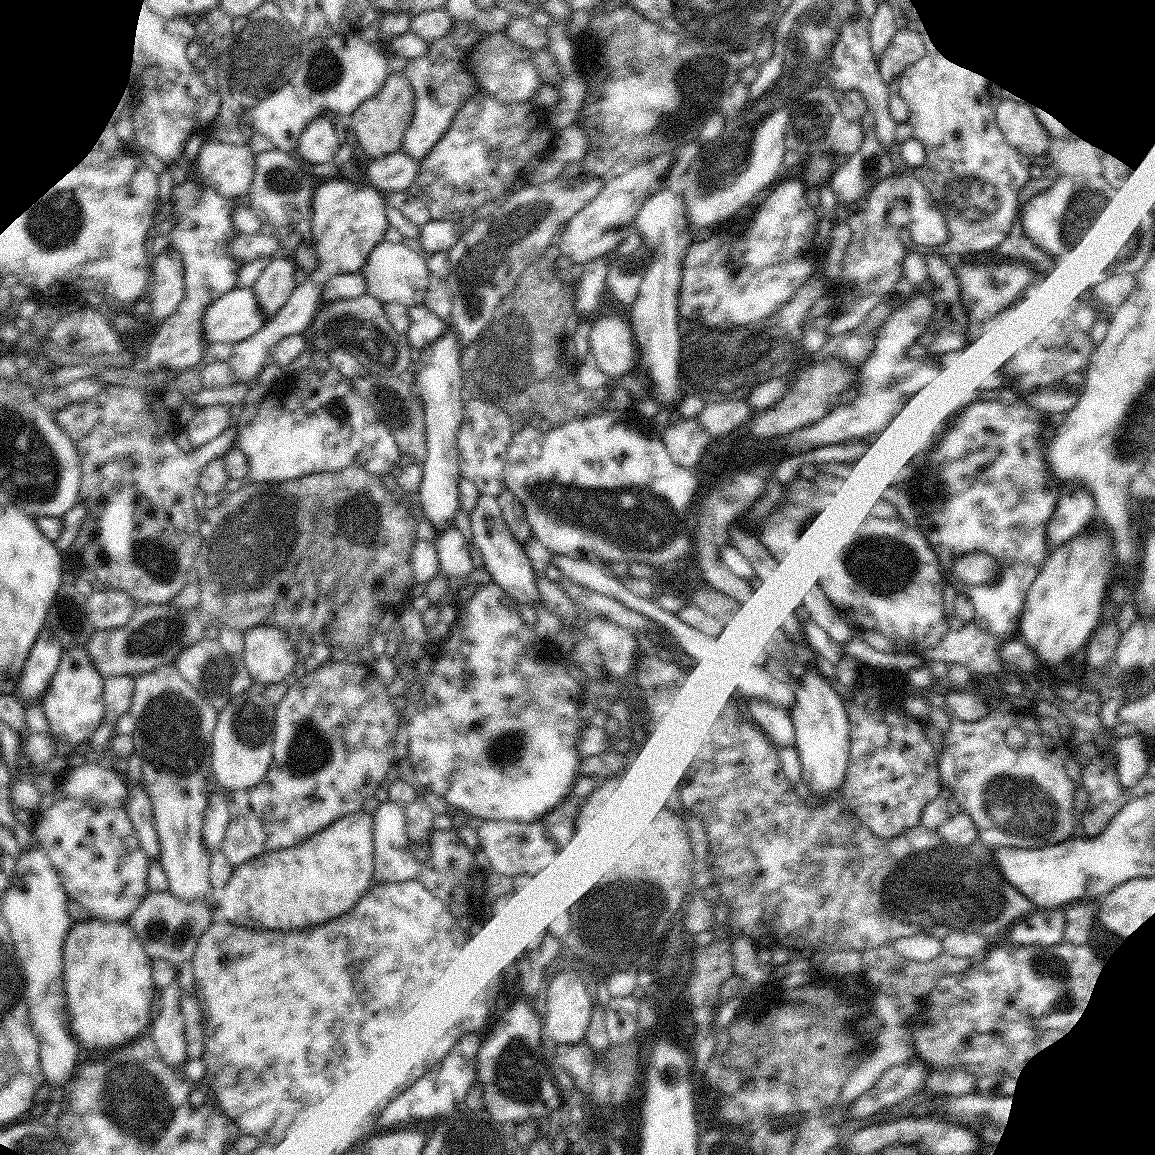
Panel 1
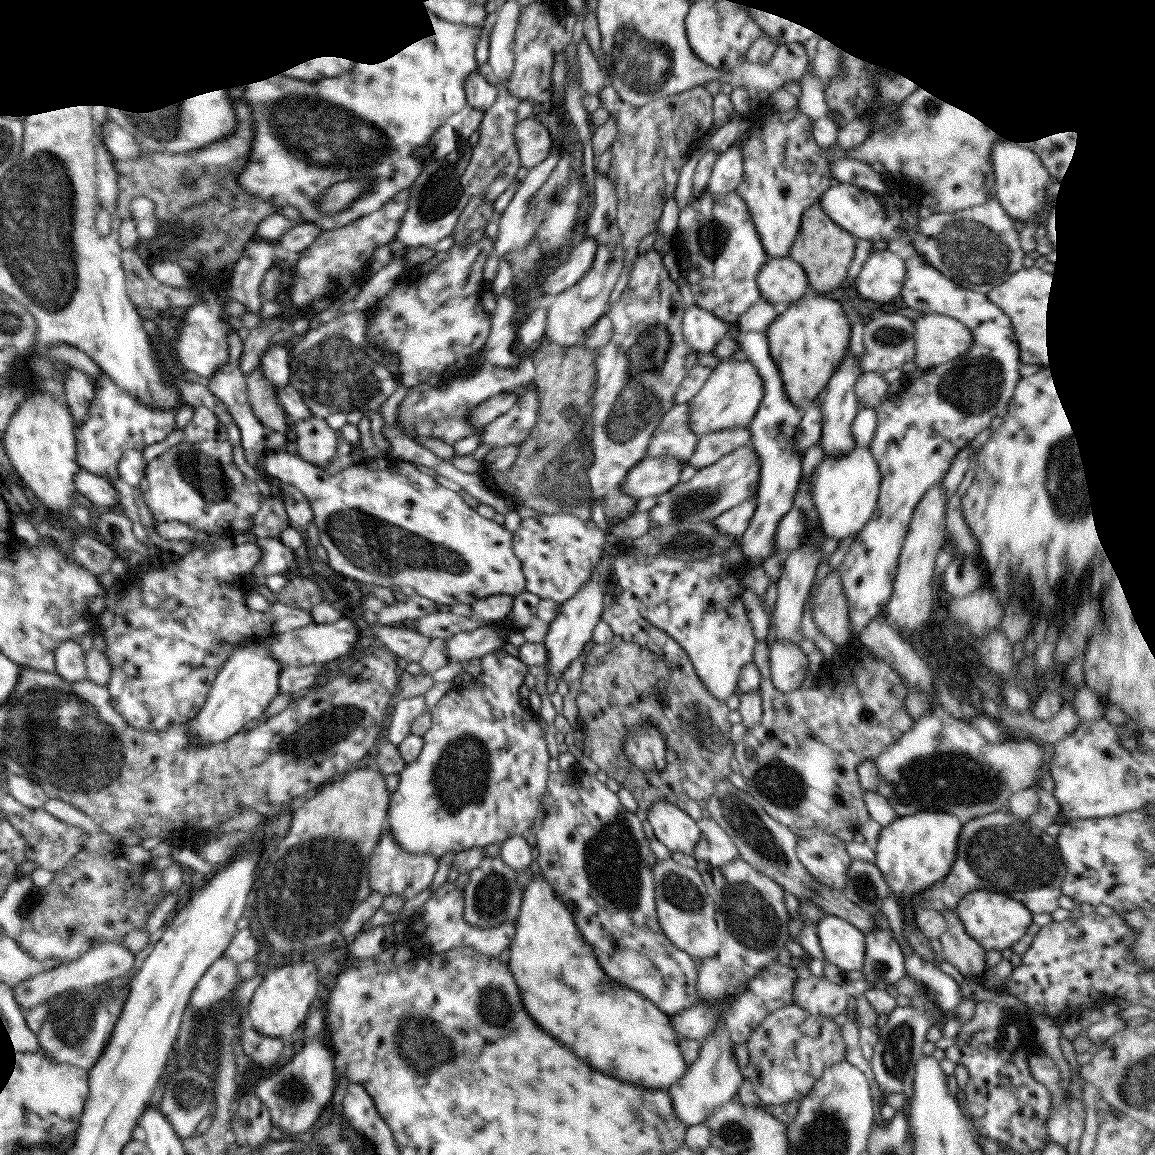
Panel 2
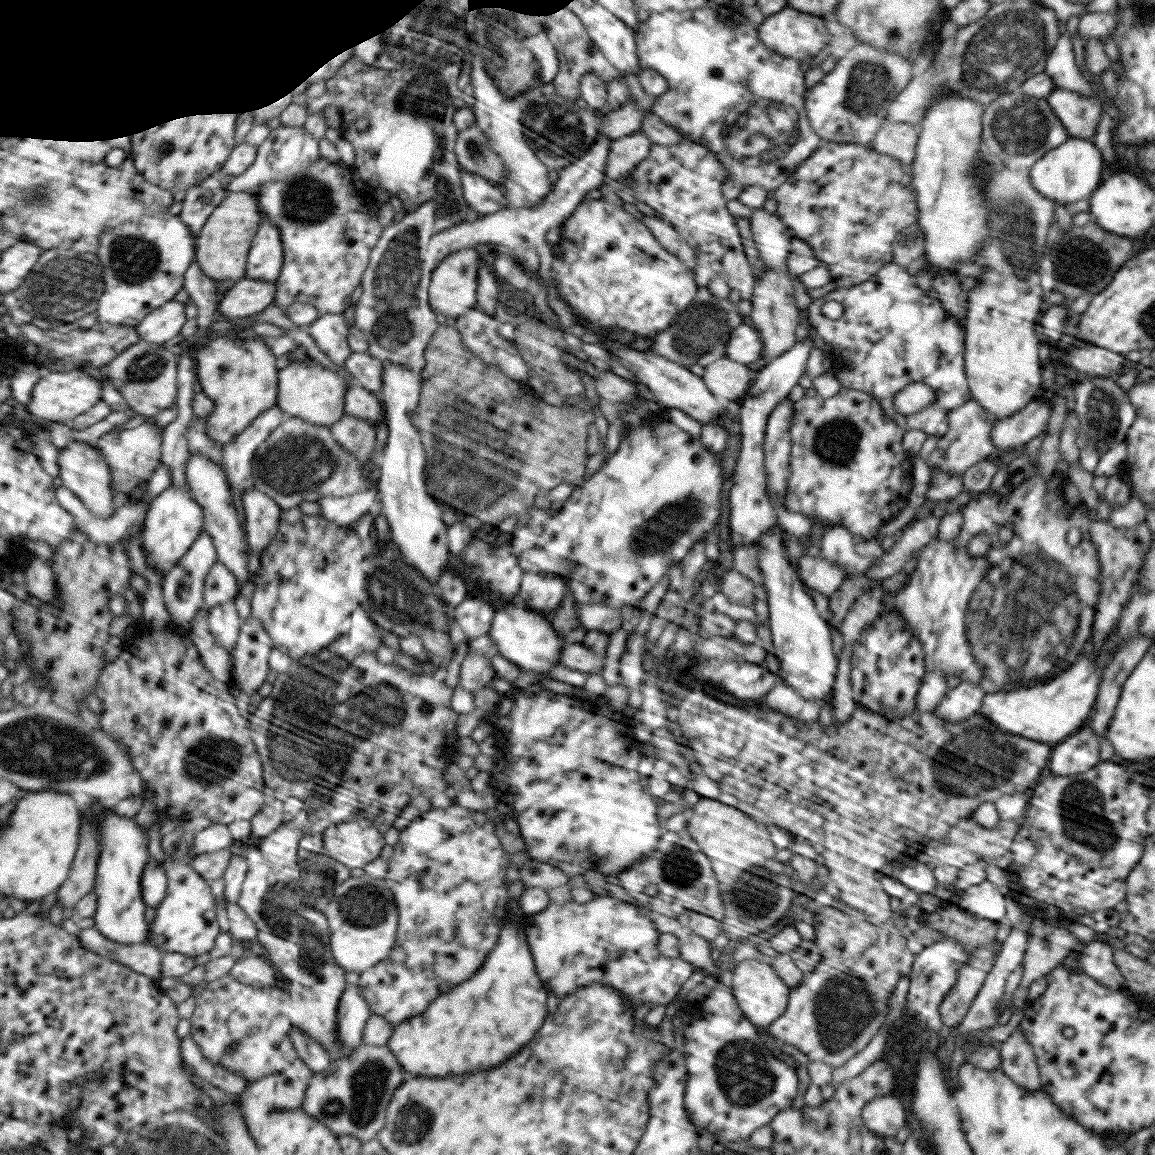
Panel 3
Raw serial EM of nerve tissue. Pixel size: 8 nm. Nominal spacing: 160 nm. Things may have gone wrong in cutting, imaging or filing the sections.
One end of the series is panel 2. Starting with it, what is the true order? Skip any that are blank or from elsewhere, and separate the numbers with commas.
2, 1, 3

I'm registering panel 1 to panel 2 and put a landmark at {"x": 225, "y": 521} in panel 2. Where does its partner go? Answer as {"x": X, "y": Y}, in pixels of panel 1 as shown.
{"x": 861, "y": 603}

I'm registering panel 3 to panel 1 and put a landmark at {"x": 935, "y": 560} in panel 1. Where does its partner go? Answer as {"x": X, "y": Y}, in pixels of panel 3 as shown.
{"x": 882, "y": 413}

